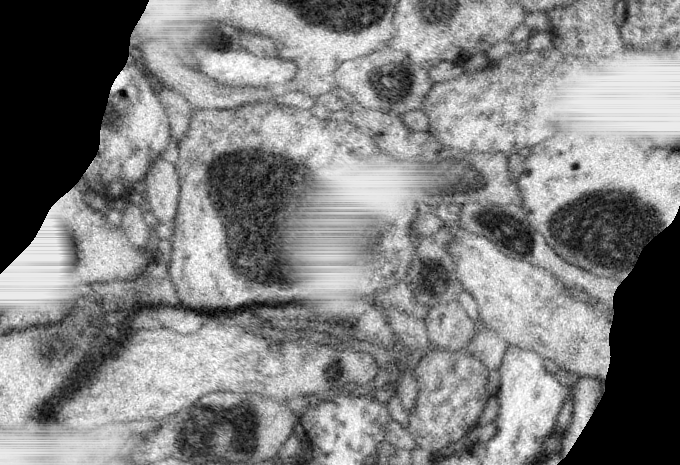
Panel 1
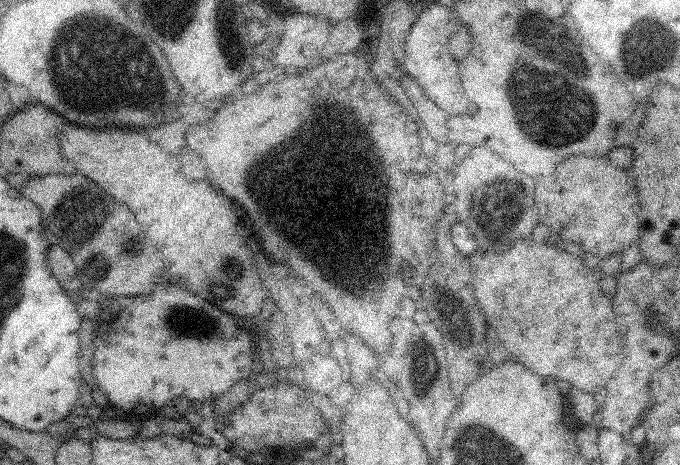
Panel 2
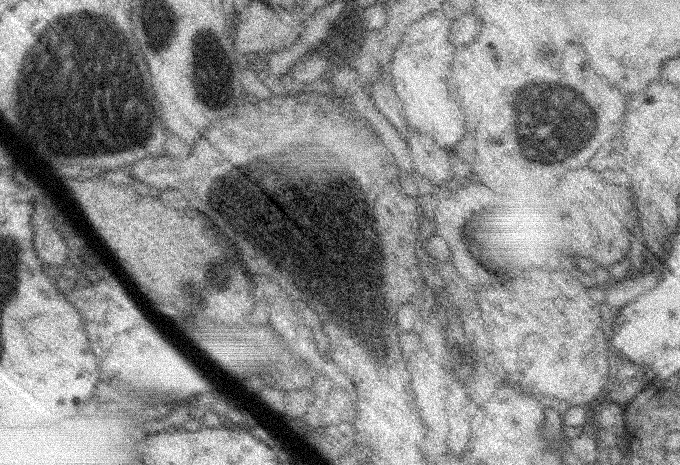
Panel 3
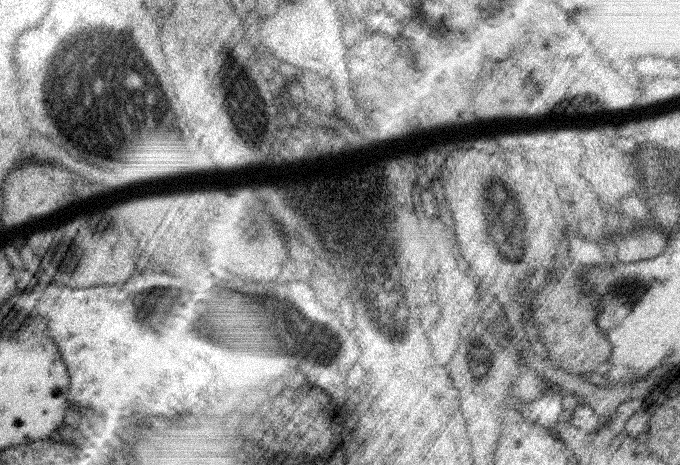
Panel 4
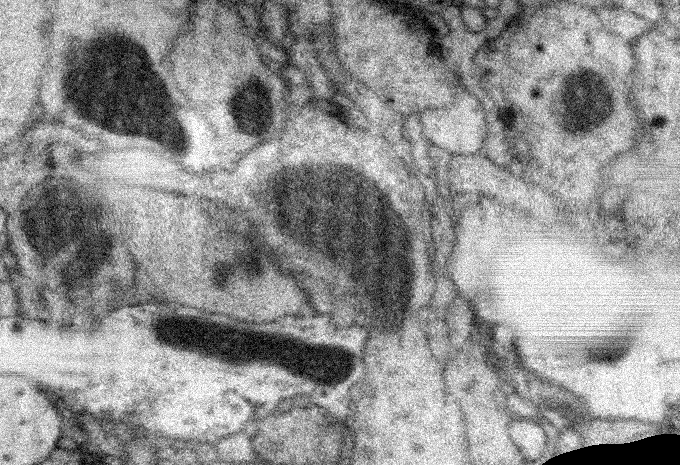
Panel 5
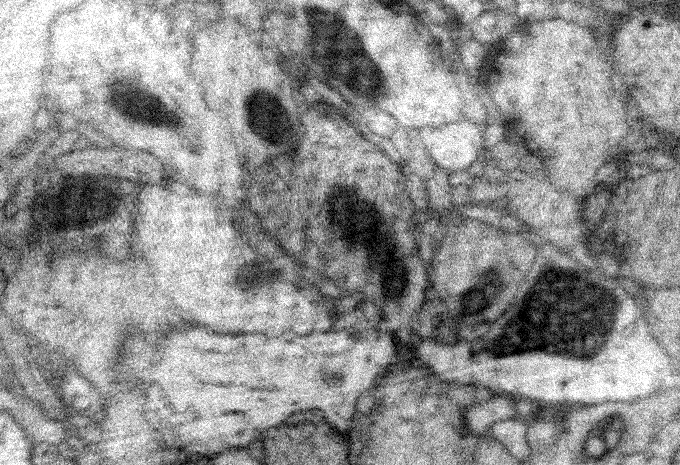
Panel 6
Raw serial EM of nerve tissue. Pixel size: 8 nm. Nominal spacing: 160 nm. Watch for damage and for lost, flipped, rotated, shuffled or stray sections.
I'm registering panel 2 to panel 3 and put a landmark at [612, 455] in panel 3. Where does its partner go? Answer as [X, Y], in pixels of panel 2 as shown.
[626, 450]

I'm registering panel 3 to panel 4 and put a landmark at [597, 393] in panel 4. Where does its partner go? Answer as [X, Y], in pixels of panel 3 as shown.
[584, 418]

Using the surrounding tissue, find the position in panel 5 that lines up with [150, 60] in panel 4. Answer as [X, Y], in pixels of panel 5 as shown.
[156, 46]

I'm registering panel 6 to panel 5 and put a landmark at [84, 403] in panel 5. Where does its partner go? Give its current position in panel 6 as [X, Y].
[73, 406]

